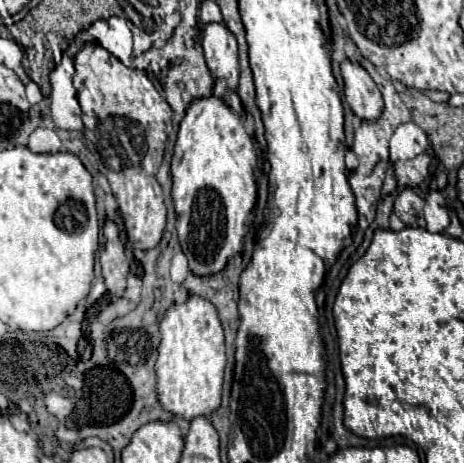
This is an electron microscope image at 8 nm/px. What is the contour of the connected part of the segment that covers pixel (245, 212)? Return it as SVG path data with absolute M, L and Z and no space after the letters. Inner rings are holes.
M215 94L207 98L195 98L195 102L191 102L187 108L185 118L181 120L171 161L171 195L177 212L177 236L189 260L189 268L195 274L215 274L225 268L227 260L233 254L239 254L243 236L253 222L251 210L257 200L255 164L257 152L253 146L253 138L243 126L243 118L229 104L225 104L223 98L217 98Z

